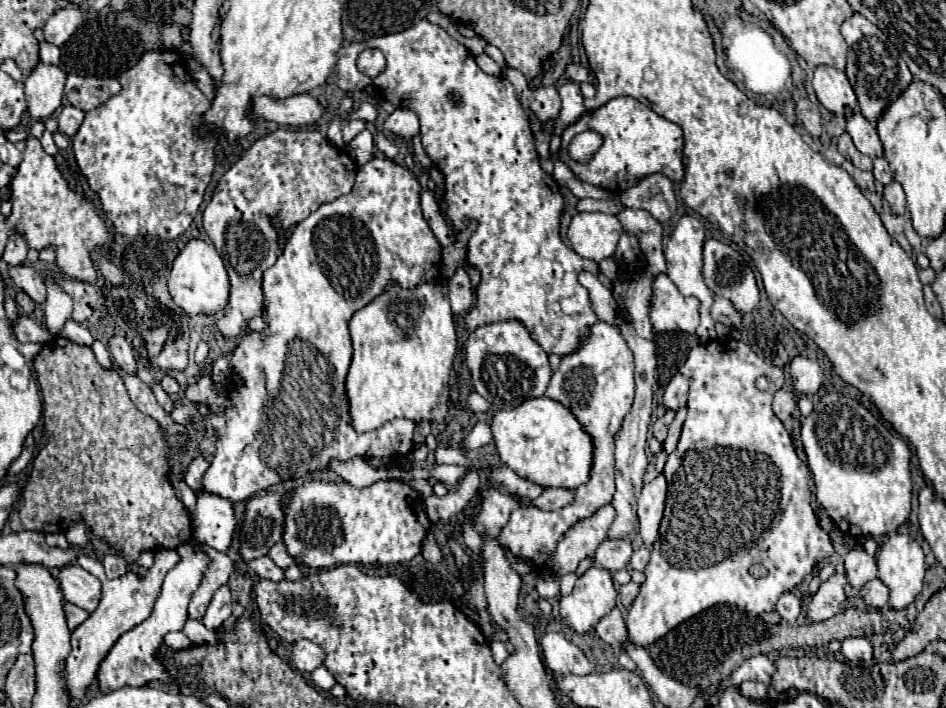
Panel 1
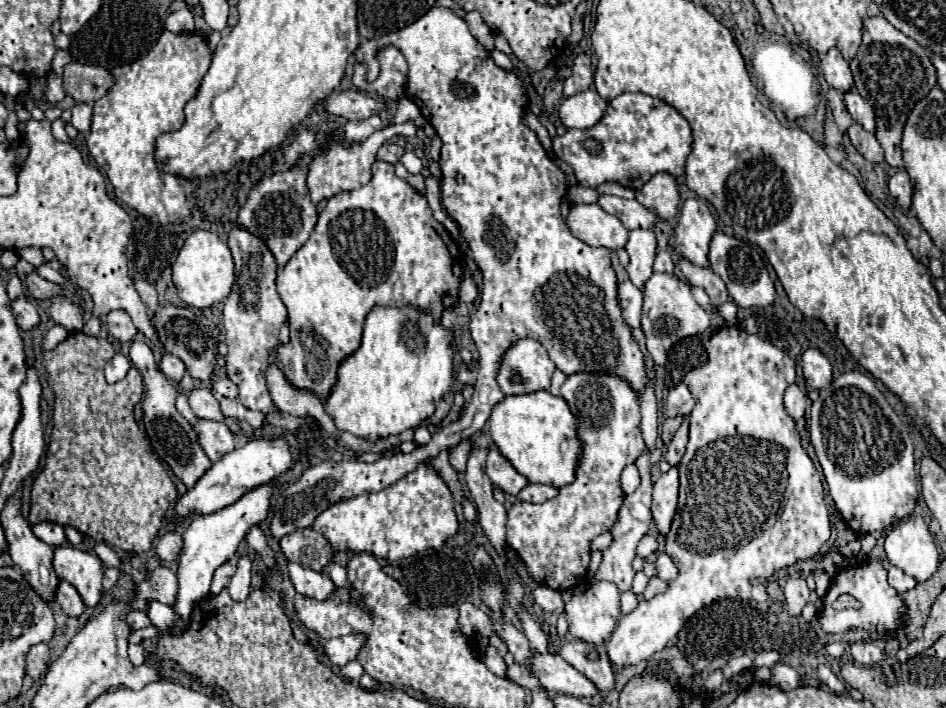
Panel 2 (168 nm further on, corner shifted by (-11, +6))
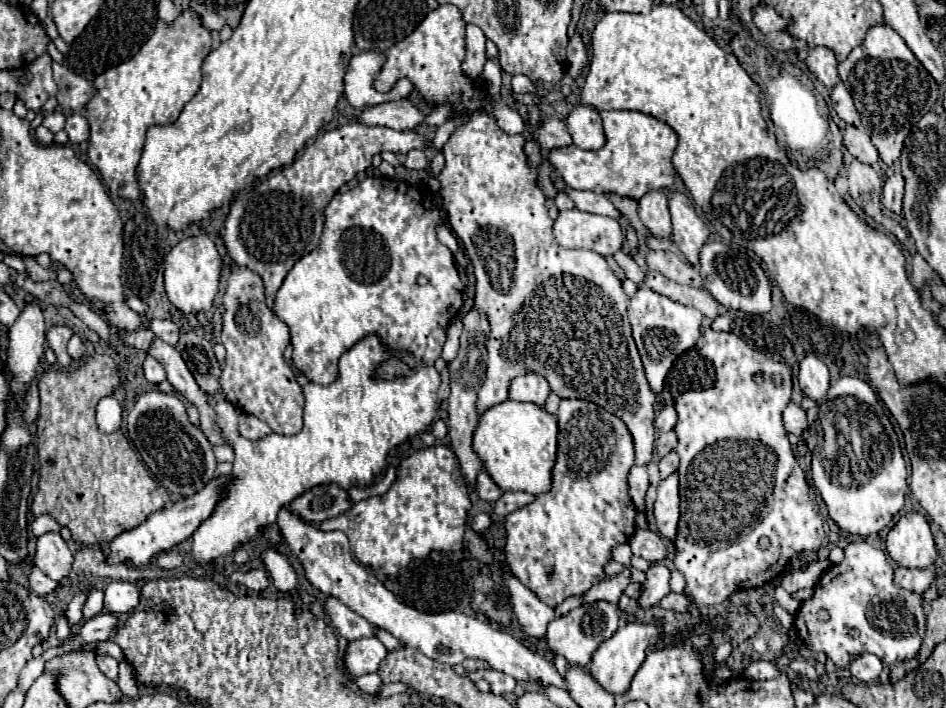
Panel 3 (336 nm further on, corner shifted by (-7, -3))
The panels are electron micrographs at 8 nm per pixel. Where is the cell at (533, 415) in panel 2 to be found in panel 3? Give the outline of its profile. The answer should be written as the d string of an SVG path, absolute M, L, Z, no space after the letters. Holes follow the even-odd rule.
M504 401L480 415L474 433L474 451L482 459L494 483L504 491L526 491L532 495L552 489L552 465L556 463L558 419L540 405Z

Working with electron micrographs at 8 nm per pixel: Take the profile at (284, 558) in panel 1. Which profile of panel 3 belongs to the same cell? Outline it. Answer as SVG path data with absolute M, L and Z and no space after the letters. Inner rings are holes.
M286 507L278 513L278 527L284 537L284 543L290 551L290 555L302 565L304 577L312 583L312 587L320 589L326 595L338 597L346 607L368 619L380 629L386 629L392 633L398 641L402 641L406 647L414 647L422 651L426 657L436 659L440 663L448 665L460 665L468 657L484 659L490 663L492 669L498 669L516 681L532 683L538 689L556 685L564 691L568 691L566 679L556 671L554 663L540 655L538 651L532 651L524 647L520 641L516 641L508 631L492 629L488 623L478 621L476 617L464 615L464 613L418 613L416 609L400 603L392 591L388 591L370 571L366 571L360 563L352 559L350 545L344 533L330 531L324 533L314 525L304 523L296 515L292 515Z

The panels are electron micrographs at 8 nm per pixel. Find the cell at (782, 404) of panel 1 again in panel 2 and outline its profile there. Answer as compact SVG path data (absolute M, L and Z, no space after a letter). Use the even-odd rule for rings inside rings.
M790 384L790 386L786 388L786 394L784 394L784 408L786 408L786 412L788 412L794 420L798 420L798 418L804 416L806 404L808 404L806 392L800 390L796 384Z

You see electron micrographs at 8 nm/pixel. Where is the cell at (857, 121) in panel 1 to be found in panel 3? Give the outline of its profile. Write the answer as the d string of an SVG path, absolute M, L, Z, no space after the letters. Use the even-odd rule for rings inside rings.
M838 83L832 91L832 105L842 121L846 121L848 125L860 127L860 117L858 117L854 103L852 103L852 95L848 93L848 89L842 83Z

